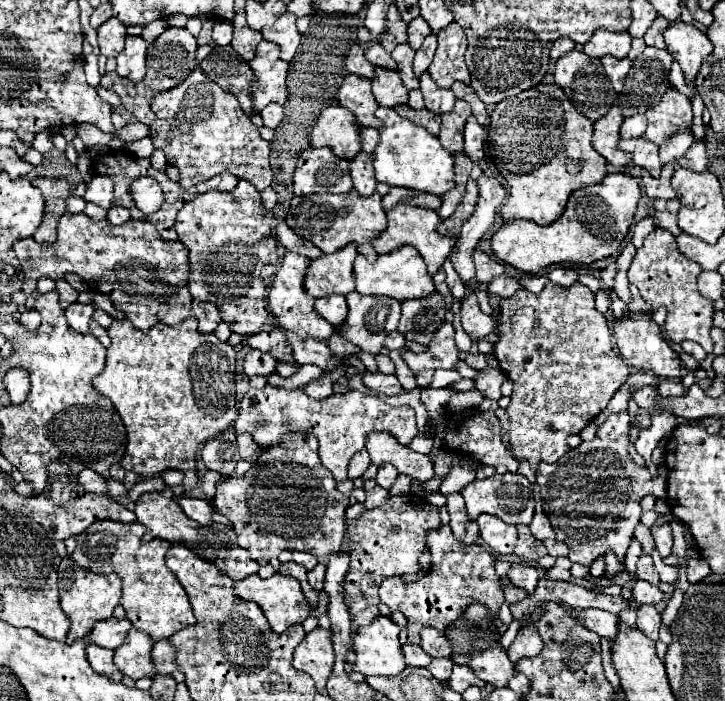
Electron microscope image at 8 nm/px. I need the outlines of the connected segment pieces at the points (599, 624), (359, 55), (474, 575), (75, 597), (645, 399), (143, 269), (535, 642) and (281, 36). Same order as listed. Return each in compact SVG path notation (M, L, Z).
M575 608L571 612L573 618L579 618L579 622L593 630L595 634L603 636L603 638L613 638L613 634L617 634L617 624L619 624L619 616L617 614L611 614L611 612L605 612L605 610L593 610L593 608L587 608L587 610L581 610L581 608Z
M355 44L355 46L351 48L345 66L347 66L347 70L349 70L351 74L357 74L357 76L363 76L363 78L369 78L369 80L371 80L373 74L375 74L373 64L363 56L363 48L361 48L359 44Z
M439 526L437 530L431 530L427 534L425 546L431 552L431 568L427 574L423 574L414 582L405 581L399 576L388 577L379 587L380 601L387 604L391 612L399 610L407 616L407 642L419 646L423 626L441 632L455 626L455 622L465 614L465 610L477 602L489 610L489 614L493 616L493 628L503 634L505 626L499 620L499 608L503 606L505 598L499 586L501 580L493 568L495 558L481 546L461 546L461 542L453 538L449 526Z
M63 558L59 566L59 596L61 596L61 608L71 620L71 628L67 632L67 644L73 644L73 640L83 638L91 634L95 622L107 620L113 616L113 608L119 604L121 598L121 580L117 574L93 574L79 566L75 566L69 558Z
M641 388L633 394L633 400L637 402L637 406L653 412L653 402L657 402L657 390L655 388Z
M63 214L53 244L37 244L33 238L23 238L13 244L13 250L25 274L21 288L25 296L35 292L39 276L55 280L65 272L75 272L95 292L107 294L115 308L123 310L129 322L143 332L149 332L157 322L173 326L189 316L199 320L199 334L211 334L221 324L217 306L211 302L197 302L185 286L189 276L185 246L181 246L181 242L161 240L151 222L129 220L121 226L111 226L107 220L93 222L85 214Z
M525 626L519 630L519 634L517 634L515 642L511 644L511 648L507 650L507 654L509 654L509 660L515 664L517 660L521 660L525 656L541 654L541 650L543 650L543 640L541 640L537 628Z
M289 12L285 16L277 18L277 22L271 28L261 30L261 34L263 34L265 40L279 46L279 50L281 50L279 58L285 60L285 62L291 62L291 58L295 56L295 52L297 52L297 48L301 44L301 34L299 34L299 30L295 26L293 14L289 14Z

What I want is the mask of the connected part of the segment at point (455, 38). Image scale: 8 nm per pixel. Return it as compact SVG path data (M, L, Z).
M453 22L437 36L439 36L439 46L437 46L433 64L429 66L431 78L439 88L451 88L451 84L457 80L469 84L471 76L463 58L467 50L467 42L461 26Z

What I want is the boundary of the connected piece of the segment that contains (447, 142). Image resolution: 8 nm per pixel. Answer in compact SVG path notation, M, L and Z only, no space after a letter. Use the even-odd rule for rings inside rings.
M455 102L453 110L447 112L447 114L441 114L441 132L439 132L439 140L443 144L445 150L449 152L463 152L463 128L465 128L465 122L467 118L471 116L471 110L469 110L469 104L465 102Z

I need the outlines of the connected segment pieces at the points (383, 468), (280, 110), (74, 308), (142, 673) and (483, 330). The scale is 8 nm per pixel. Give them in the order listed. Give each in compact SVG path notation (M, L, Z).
M381 464L379 466L379 472L377 472L377 484L381 486L381 488L385 488L385 490L389 490L391 486L393 486L393 482L395 482L395 478L397 478L399 474L397 474L397 468L395 466L389 466L389 464Z
M269 104L259 114L261 114L263 124L267 128L277 128L277 124L281 122L281 118L284 116L284 108L283 106L279 106L279 104Z
M71 304L67 310L65 310L65 316L67 316L67 322L73 330L77 332L89 332L89 320L91 320L91 314L93 314L93 306L91 304Z
M131 630L125 638L125 644L115 650L115 666L121 670L121 674L139 680L139 678L153 678L157 674L153 664L153 640L149 634Z
M471 292L463 302L461 302L461 320L463 320L463 328L465 332L477 340L487 336L493 328L495 328L495 320L493 316L487 316L479 310L477 304L477 296Z

